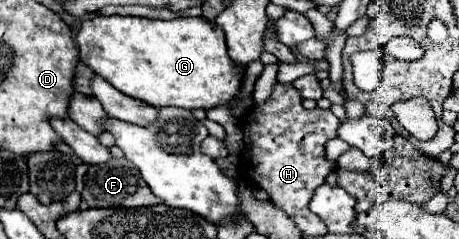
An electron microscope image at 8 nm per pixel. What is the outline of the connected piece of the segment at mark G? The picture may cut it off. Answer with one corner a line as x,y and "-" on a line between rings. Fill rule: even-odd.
93,16
81,24
77,34
79,58
107,82
111,82
123,94
139,98
155,108
179,106
179,108
217,108
237,98
245,70
239,70
227,54
223,30
205,18
173,18
173,20
151,20
135,16

